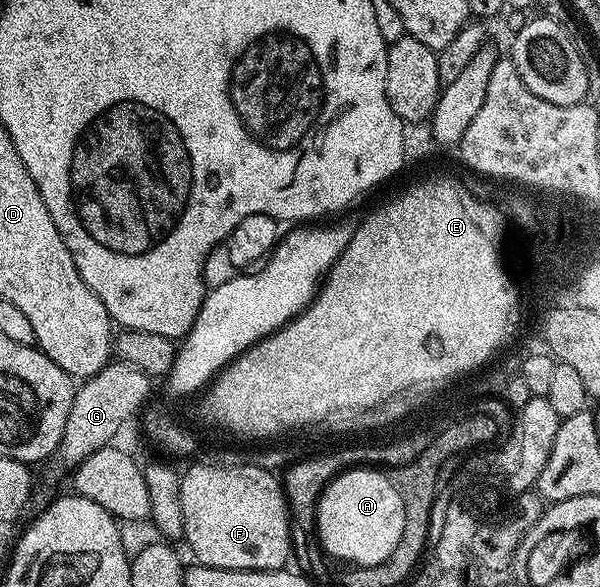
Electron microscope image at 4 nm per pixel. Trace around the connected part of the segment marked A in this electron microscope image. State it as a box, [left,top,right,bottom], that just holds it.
[318,466,405,566]

